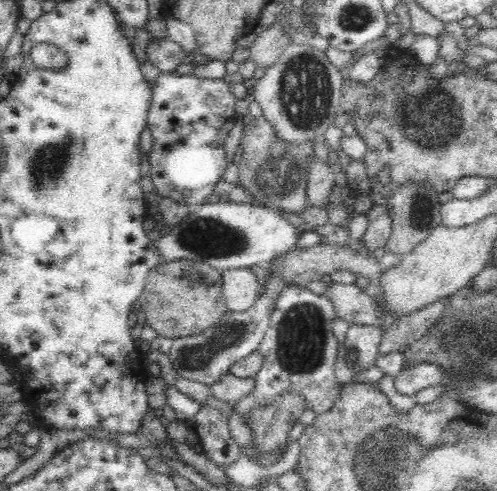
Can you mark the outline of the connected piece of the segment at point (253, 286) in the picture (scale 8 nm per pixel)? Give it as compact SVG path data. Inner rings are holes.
M228 268L222 272L222 276L221 296L227 310L235 313L249 312L261 291L256 274L251 268Z

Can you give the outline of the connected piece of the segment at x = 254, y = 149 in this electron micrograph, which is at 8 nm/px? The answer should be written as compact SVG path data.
M263 117L254 118L243 128L237 163L238 184L254 198L254 204L266 207L278 214L281 211L301 212L308 206L306 183L307 170L316 158L312 151L312 140L289 144L277 139L271 124Z

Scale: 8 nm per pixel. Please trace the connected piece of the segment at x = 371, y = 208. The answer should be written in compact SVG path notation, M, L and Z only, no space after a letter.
M367 204L365 208L368 219L368 227L363 238L365 246L371 250L386 246L392 234L391 211L376 204Z

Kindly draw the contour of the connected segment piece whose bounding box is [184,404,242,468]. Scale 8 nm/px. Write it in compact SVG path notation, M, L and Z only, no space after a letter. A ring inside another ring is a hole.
M206 405L185 422L188 428L186 443L216 466L232 466L242 452L230 434L228 417Z

